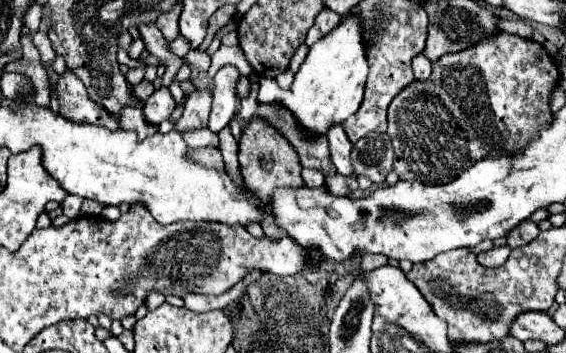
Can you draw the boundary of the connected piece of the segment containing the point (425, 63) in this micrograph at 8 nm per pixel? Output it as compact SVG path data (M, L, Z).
M419 54L417 58L413 58L413 72L415 72L415 80L425 82L431 76L431 62L423 54Z

